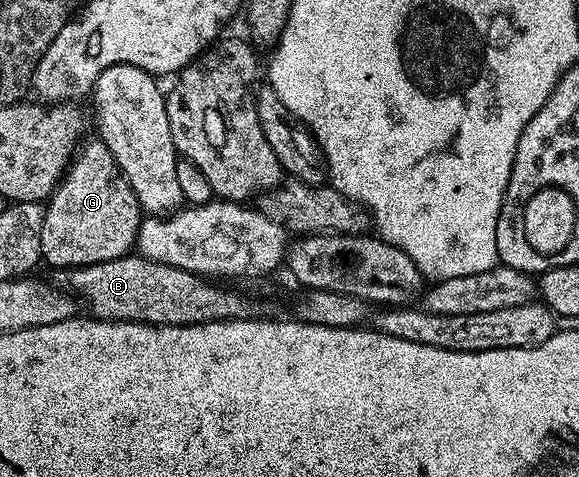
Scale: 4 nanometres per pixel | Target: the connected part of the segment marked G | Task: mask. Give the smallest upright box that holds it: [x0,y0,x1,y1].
[40,140,144,268]

